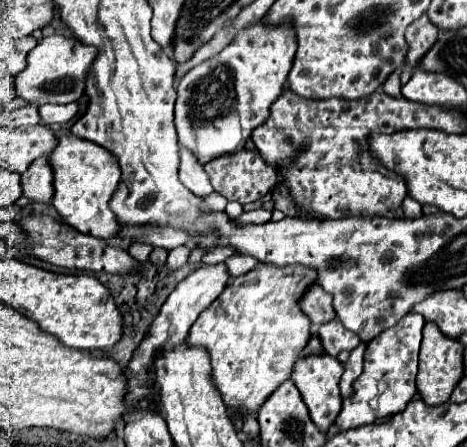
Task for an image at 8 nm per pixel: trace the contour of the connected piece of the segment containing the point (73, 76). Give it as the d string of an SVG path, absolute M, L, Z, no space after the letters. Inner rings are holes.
M49 36L43 38L27 56L27 68L17 74L17 94L31 104L69 104L85 94L87 72L97 58L95 46L85 46L77 38Z

